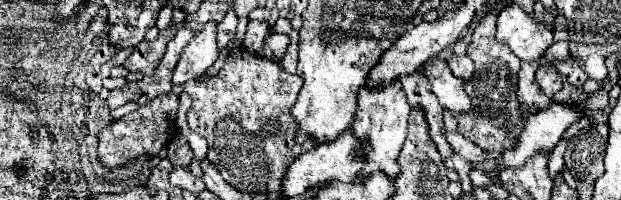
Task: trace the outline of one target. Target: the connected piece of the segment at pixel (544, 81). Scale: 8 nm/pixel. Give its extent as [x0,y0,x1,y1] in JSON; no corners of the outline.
[537,64,563,98]

